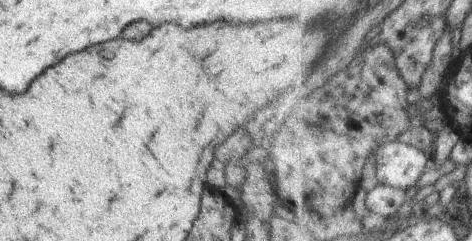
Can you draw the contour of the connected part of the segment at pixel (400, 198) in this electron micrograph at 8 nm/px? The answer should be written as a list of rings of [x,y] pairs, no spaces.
[[[378,183],[366,194],[366,207],[368,211],[378,213],[383,217],[394,216],[406,203],[408,199],[406,195],[408,195],[406,189]]]

